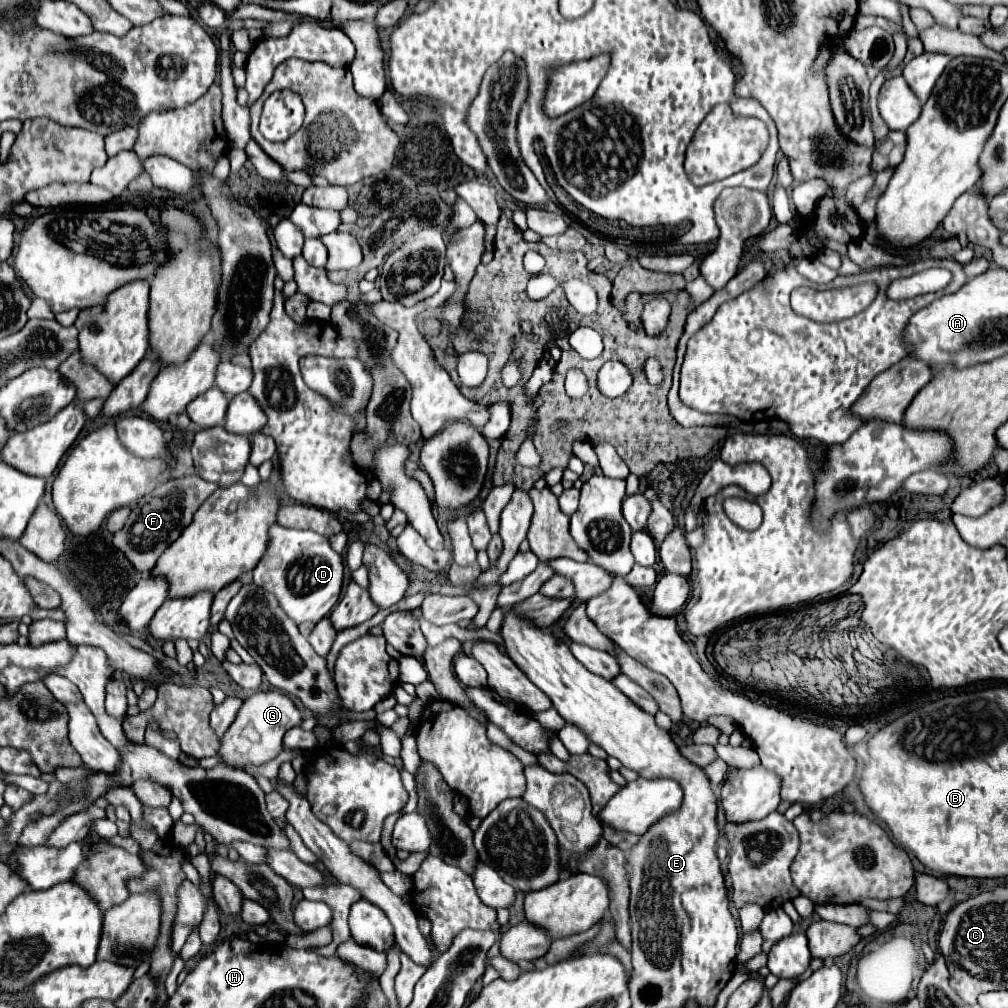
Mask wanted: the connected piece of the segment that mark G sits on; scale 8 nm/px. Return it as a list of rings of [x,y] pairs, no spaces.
[[[278,690],[254,692],[250,698],[244,700],[242,710],[238,712],[232,726],[226,730],[224,738],[220,740],[222,746],[220,746],[218,754],[222,756],[222,762],[230,768],[244,770],[246,766],[262,766],[262,764],[274,760],[282,752],[284,734],[290,728],[300,726],[300,724],[302,724],[300,710],[286,694],[282,694]]]

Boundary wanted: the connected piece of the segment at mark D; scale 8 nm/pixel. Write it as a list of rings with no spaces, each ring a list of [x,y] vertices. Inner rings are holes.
[[[272,524],[268,550],[254,568],[254,582],[276,594],[280,608],[296,622],[320,622],[340,600],[344,586],[344,558],[332,550],[328,538],[312,530],[294,530]]]

